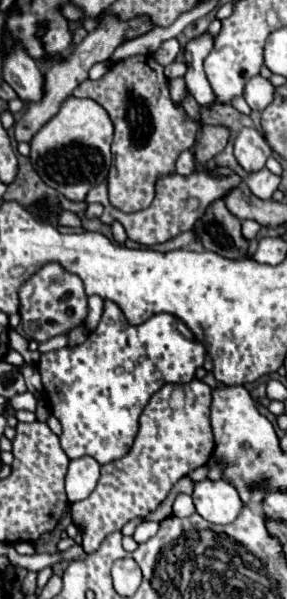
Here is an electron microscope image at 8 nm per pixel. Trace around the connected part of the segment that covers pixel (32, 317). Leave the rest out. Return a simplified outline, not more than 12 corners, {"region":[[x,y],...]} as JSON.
{"region":[[58,263],[20,289],[26,335],[68,335],[86,317],[82,281]]}

